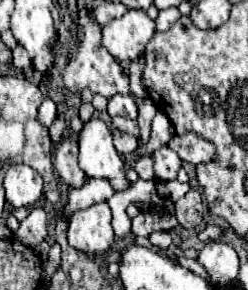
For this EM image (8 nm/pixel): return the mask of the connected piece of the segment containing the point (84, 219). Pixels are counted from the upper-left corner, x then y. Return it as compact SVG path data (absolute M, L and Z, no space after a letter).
M100 202L100 204L94 204L86 210L78 210L70 220L68 220L68 242L78 248L80 252L84 254L104 254L112 248L114 244L114 232L112 232L112 214L110 214L110 208L106 202Z

